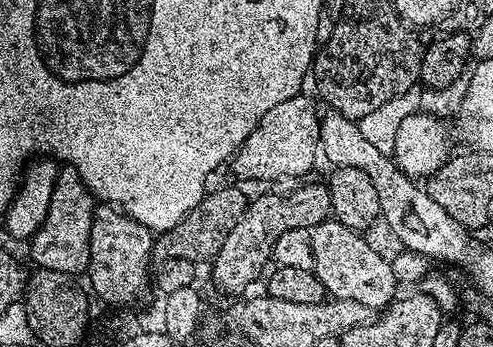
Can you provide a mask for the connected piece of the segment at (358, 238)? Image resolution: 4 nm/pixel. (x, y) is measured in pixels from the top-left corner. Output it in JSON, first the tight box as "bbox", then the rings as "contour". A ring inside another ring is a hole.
{"bbox":[311,218,399,310],"contour":[[[332,218],[316,224],[311,231],[311,246],[315,254],[313,272],[332,299],[359,302],[359,306],[374,310],[384,310],[393,303],[399,288],[393,265],[364,240],[366,237],[362,233]]]}

